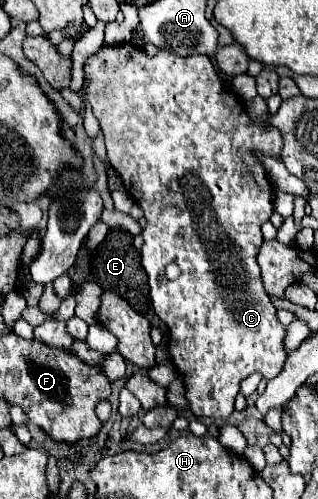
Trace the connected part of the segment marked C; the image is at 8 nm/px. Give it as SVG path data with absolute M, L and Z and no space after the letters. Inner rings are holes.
M123 43L123 45L101 45L97 49L97 53L93 53L91 57L87 57L85 61L85 93L83 93L83 101L91 105L93 115L97 117L103 137L105 137L105 145L107 145L107 155L109 161L113 165L113 169L121 175L125 189L133 195L133 199L137 199L139 207L145 211L145 219L147 225L143 229L143 249L141 249L141 265L149 277L149 295L151 295L151 303L153 303L153 311L157 313L157 317L167 325L169 333L171 333L171 343L169 343L169 353L173 357L173 363L177 365L177 369L183 373L183 381L187 387L187 399L189 399L189 409L199 415L199 417L229 417L233 413L233 403L235 397L239 393L239 383L251 375L253 371L263 373L265 379L273 379L281 373L283 363L287 359L285 351L283 351L283 337L285 337L285 327L277 321L275 317L275 307L271 305L269 295L263 289L261 283L261 273L259 273L259 265L255 261L255 255L263 243L261 237L261 225L265 221L269 221L271 213L273 213L273 193L275 189L271 187L271 181L267 177L267 169L263 165L263 161L253 153L253 151L261 151L269 157L275 159L283 159L281 157L281 149L283 149L283 141L281 141L281 133L277 133L277 129L273 129L273 125L269 125L269 113L267 113L267 121L265 125L257 123L251 119L247 107L243 105L243 101L231 91L227 91L227 87L221 83L215 65L211 61L211 57L205 55L189 55L189 57L179 57L175 53L169 51L157 51L157 55L149 57L141 47L131 45L131 43ZM169 263L175 263L179 267L179 277L175 281L169 281L165 277L165 267Z

